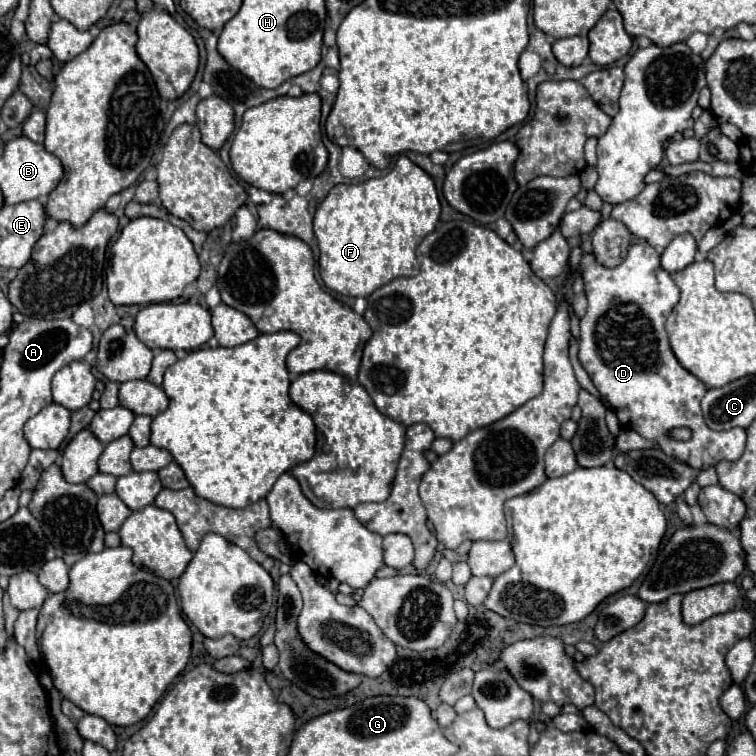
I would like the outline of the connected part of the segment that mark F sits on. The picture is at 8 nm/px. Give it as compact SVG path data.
M400 155L394 169L384 177L350 185L334 185L314 215L314 235L320 247L318 271L324 285L340 295L368 297L392 279L414 277L420 271L420 263L416 261L416 247L430 231L434 231L438 217L440 201L432 177L414 165L406 155Z

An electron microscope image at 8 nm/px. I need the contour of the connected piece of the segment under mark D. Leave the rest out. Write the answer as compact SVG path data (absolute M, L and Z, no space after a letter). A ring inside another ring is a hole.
M636 243L628 249L624 261L614 269L590 261L582 269L582 279L586 285L584 291L588 297L588 309L586 315L580 319L578 359L584 365L586 373L590 375L594 387L616 411L622 427L632 429L646 439L656 439L666 455L678 457L694 469L708 469L710 465L716 465L722 459L736 461L746 445L746 429L738 427L732 431L712 431L706 427L700 411L700 401L706 393L706 387L698 377L688 373L678 363L668 345L664 323L668 313L676 307L680 299L680 289L676 287L670 273L660 267L660 253L648 243ZM676 427L688 427L692 431L692 437L688 441L672 439L670 431Z

